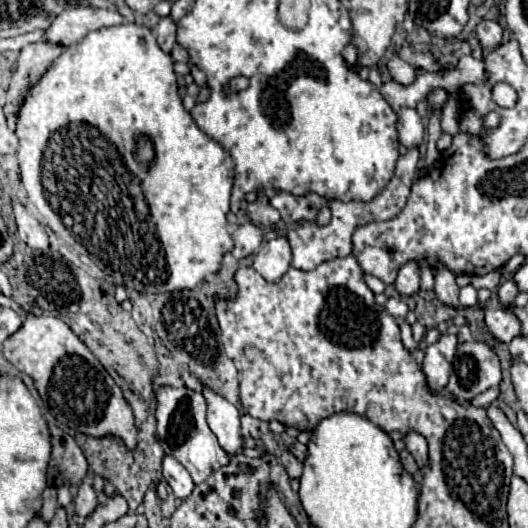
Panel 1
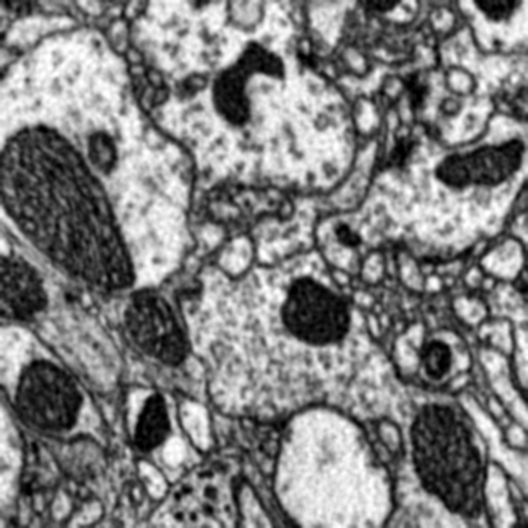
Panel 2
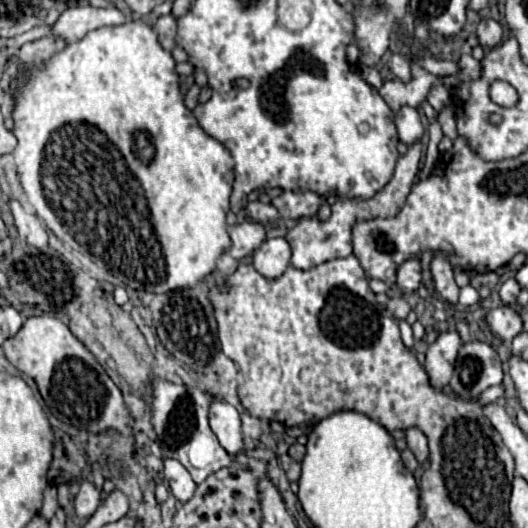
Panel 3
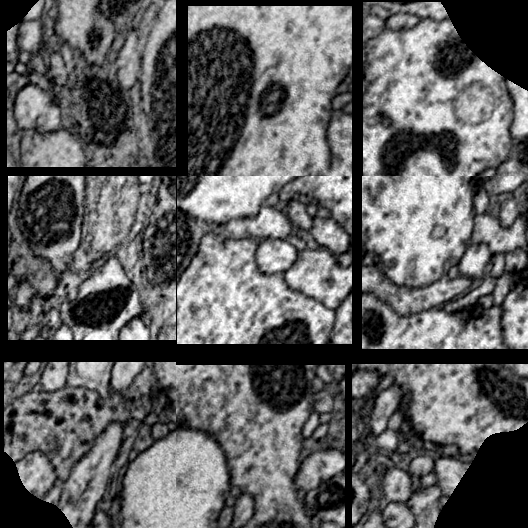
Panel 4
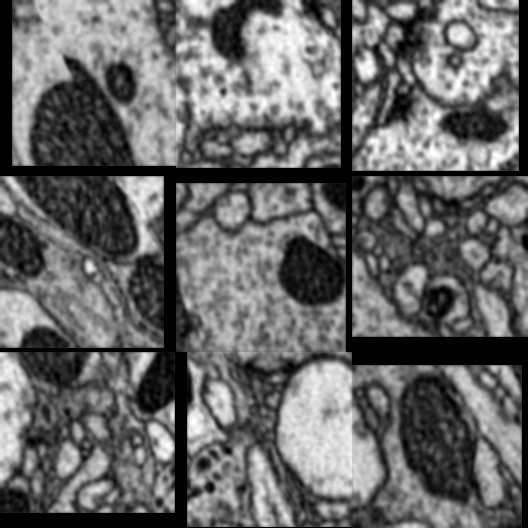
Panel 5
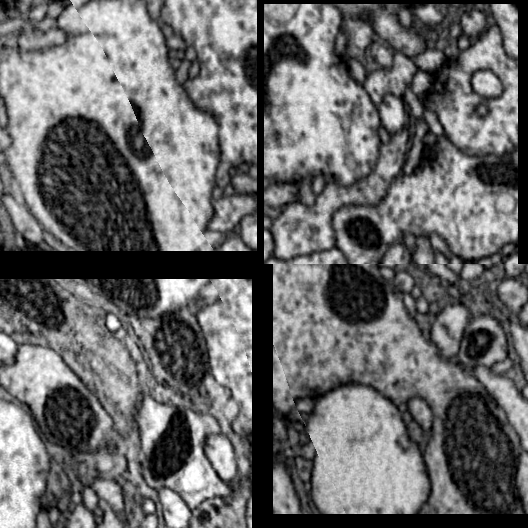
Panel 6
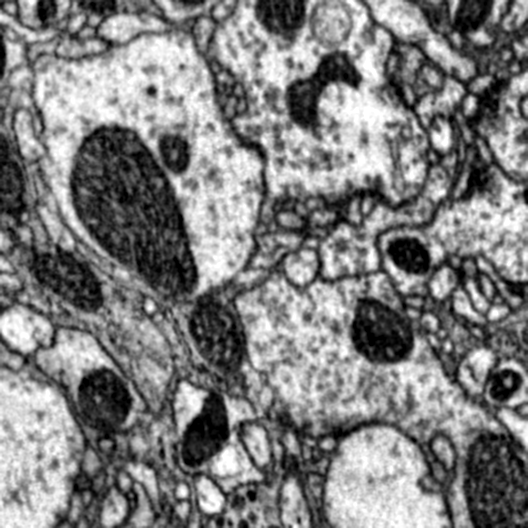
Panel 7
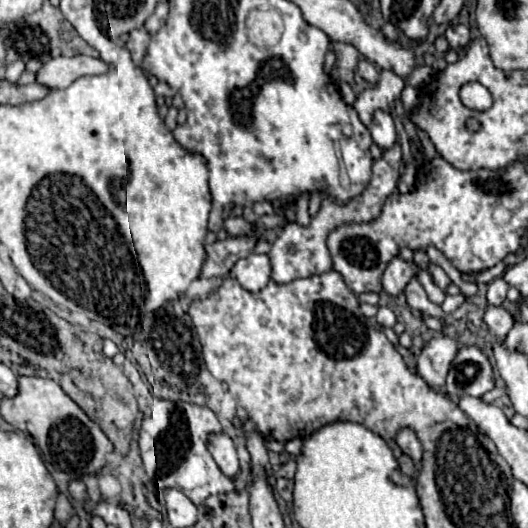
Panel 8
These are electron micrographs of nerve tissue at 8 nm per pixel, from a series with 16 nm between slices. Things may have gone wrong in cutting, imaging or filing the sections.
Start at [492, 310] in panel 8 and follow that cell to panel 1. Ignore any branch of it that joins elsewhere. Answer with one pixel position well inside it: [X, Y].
[502, 324]

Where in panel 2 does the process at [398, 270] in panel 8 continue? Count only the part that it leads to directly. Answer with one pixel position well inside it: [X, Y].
[374, 265]

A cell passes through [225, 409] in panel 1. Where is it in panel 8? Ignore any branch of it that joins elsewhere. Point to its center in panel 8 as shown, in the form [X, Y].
[222, 446]

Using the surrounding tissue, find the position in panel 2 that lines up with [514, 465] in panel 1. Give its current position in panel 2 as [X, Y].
[487, 451]

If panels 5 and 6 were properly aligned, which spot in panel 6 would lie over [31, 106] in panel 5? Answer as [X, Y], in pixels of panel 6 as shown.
[35, 139]

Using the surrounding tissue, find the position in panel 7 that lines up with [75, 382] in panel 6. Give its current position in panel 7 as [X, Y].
[112, 364]

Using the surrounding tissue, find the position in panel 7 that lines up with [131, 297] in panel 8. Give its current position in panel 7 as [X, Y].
[175, 257]

